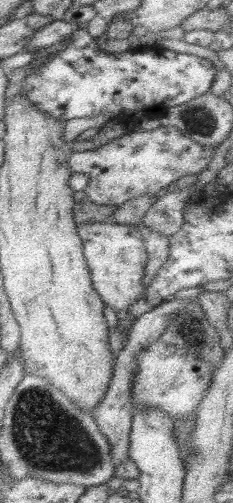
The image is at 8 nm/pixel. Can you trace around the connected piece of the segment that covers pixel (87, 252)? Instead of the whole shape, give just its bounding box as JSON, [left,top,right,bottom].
[76,222,148,310]

